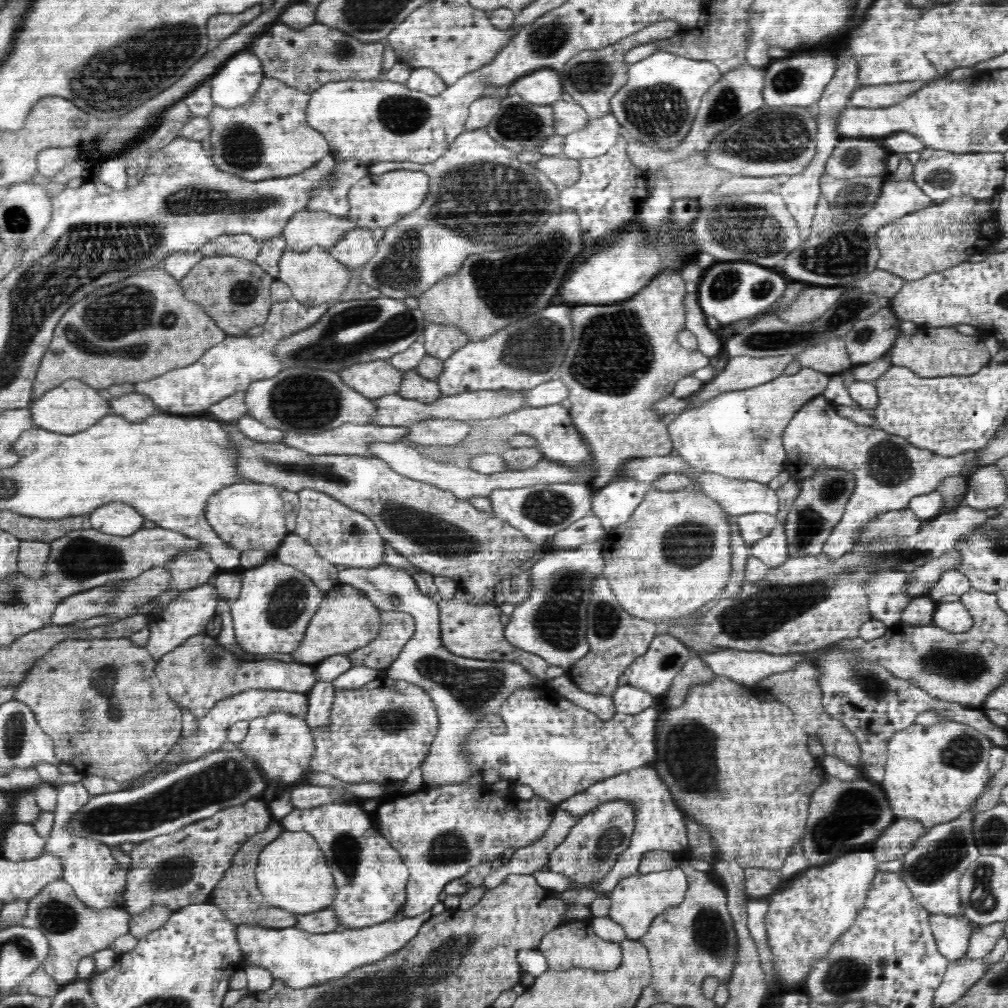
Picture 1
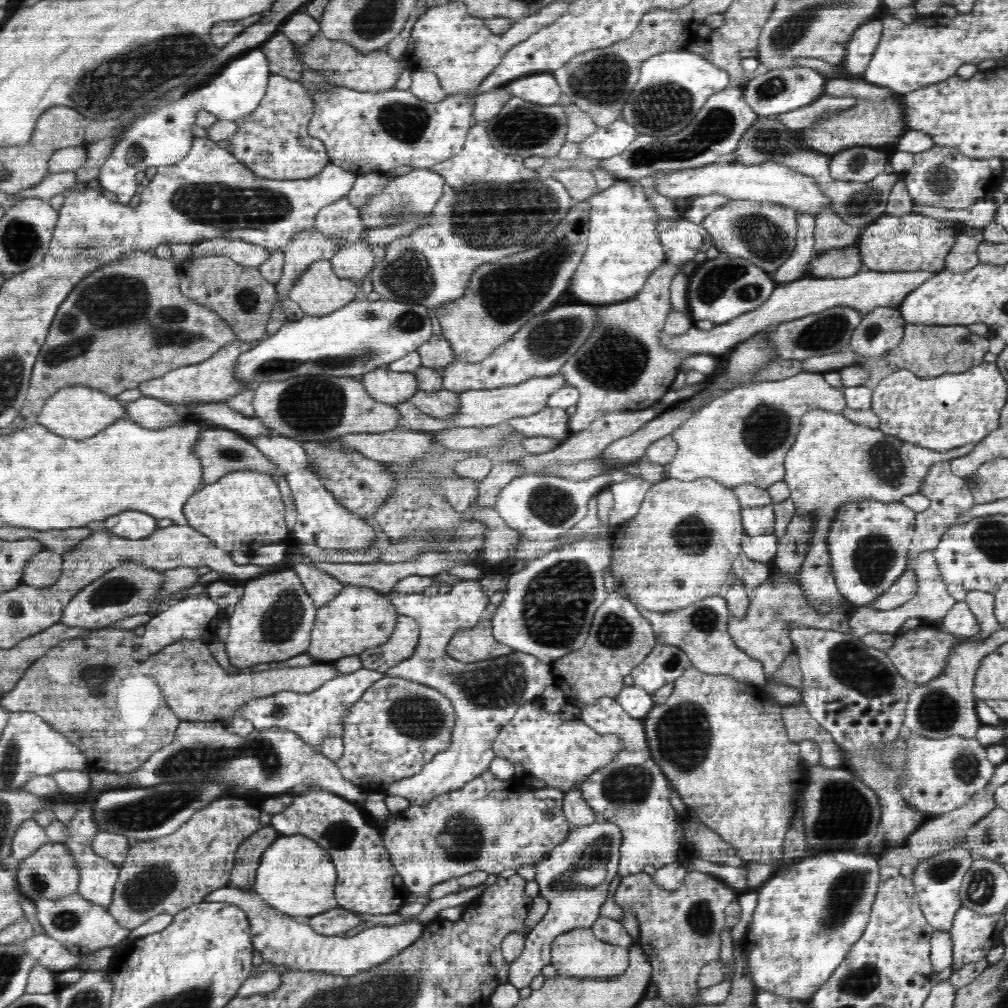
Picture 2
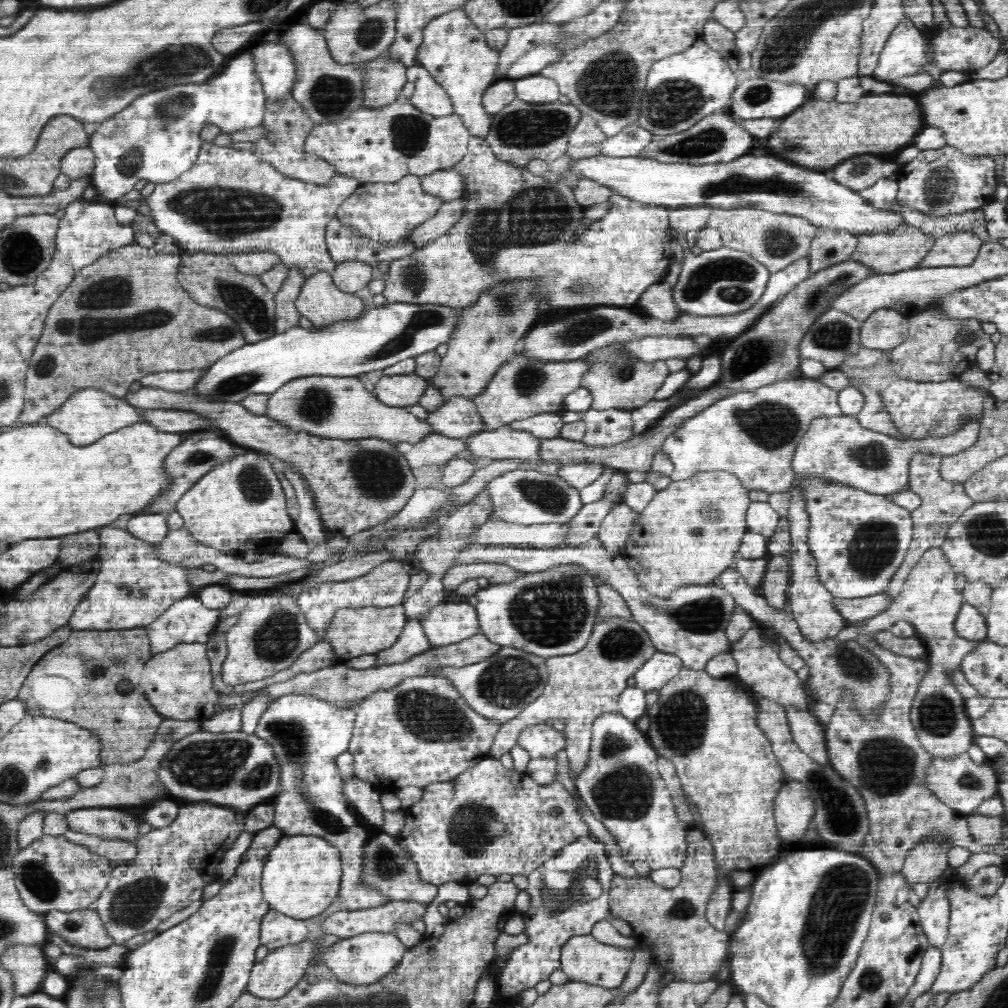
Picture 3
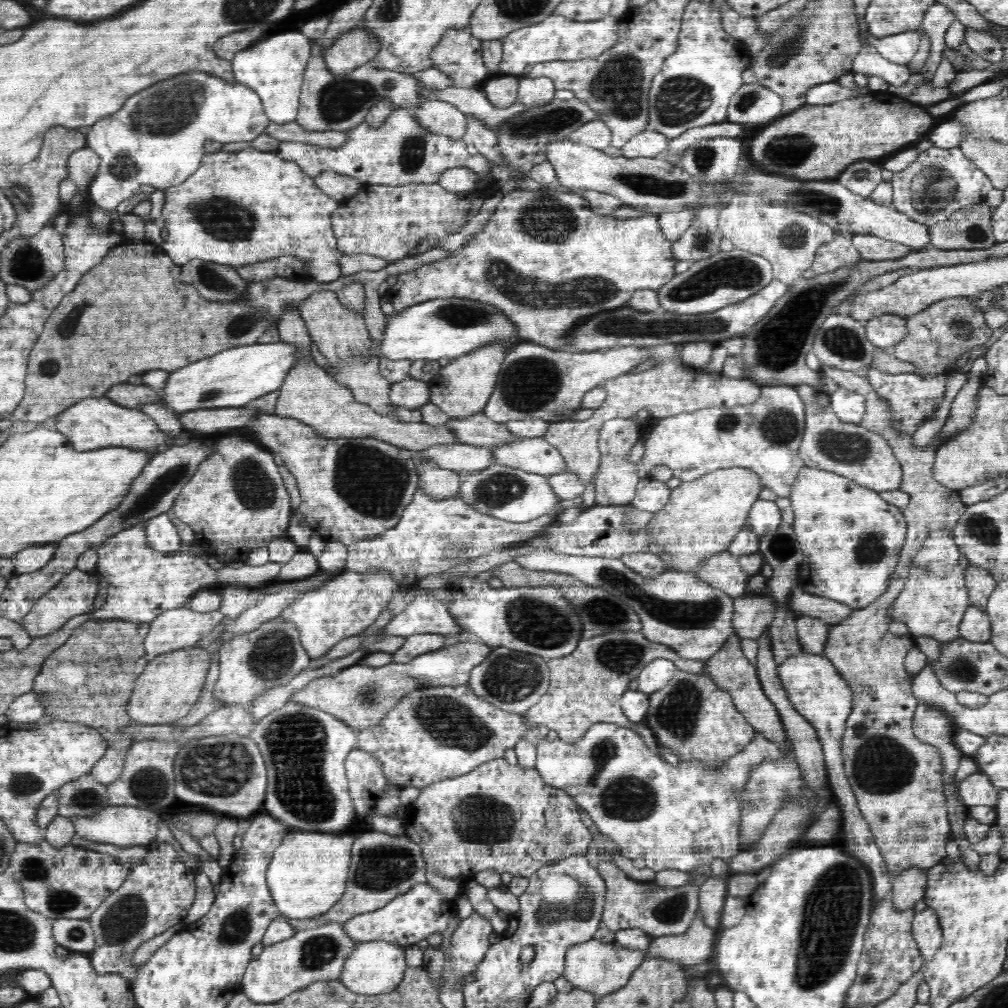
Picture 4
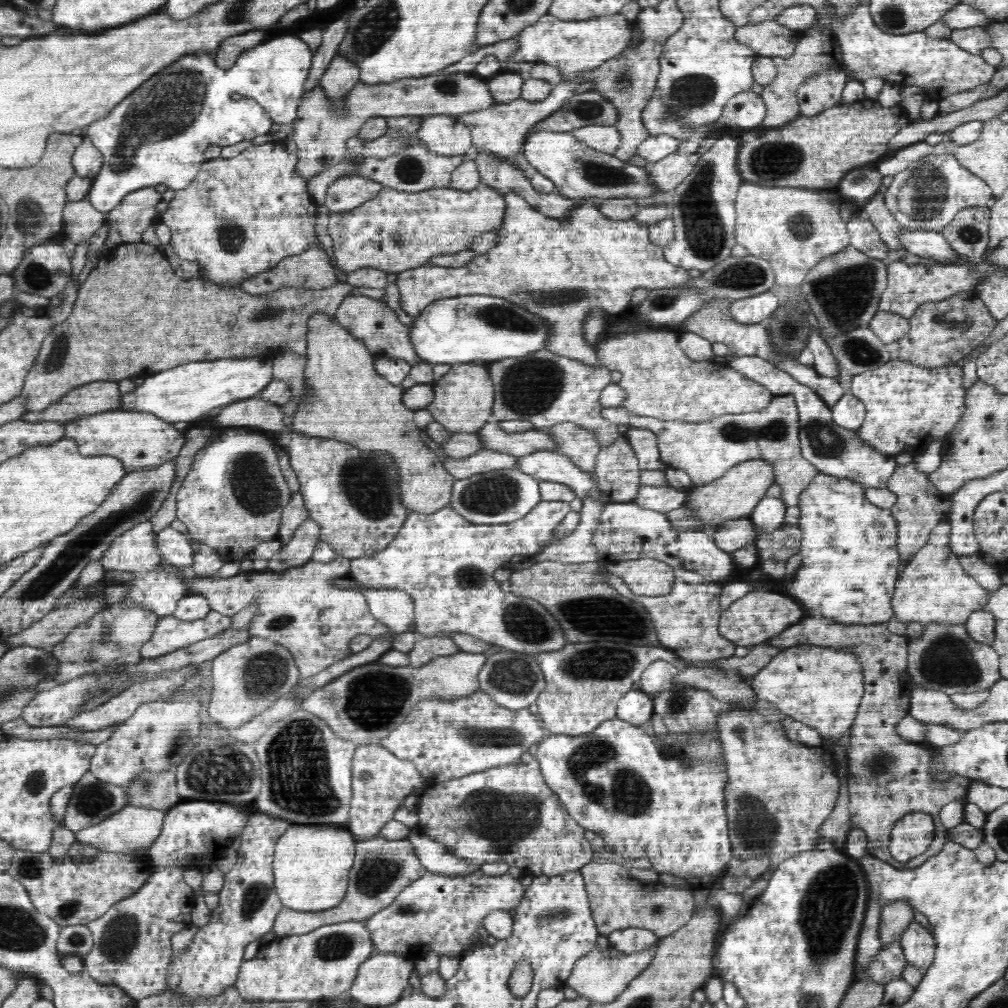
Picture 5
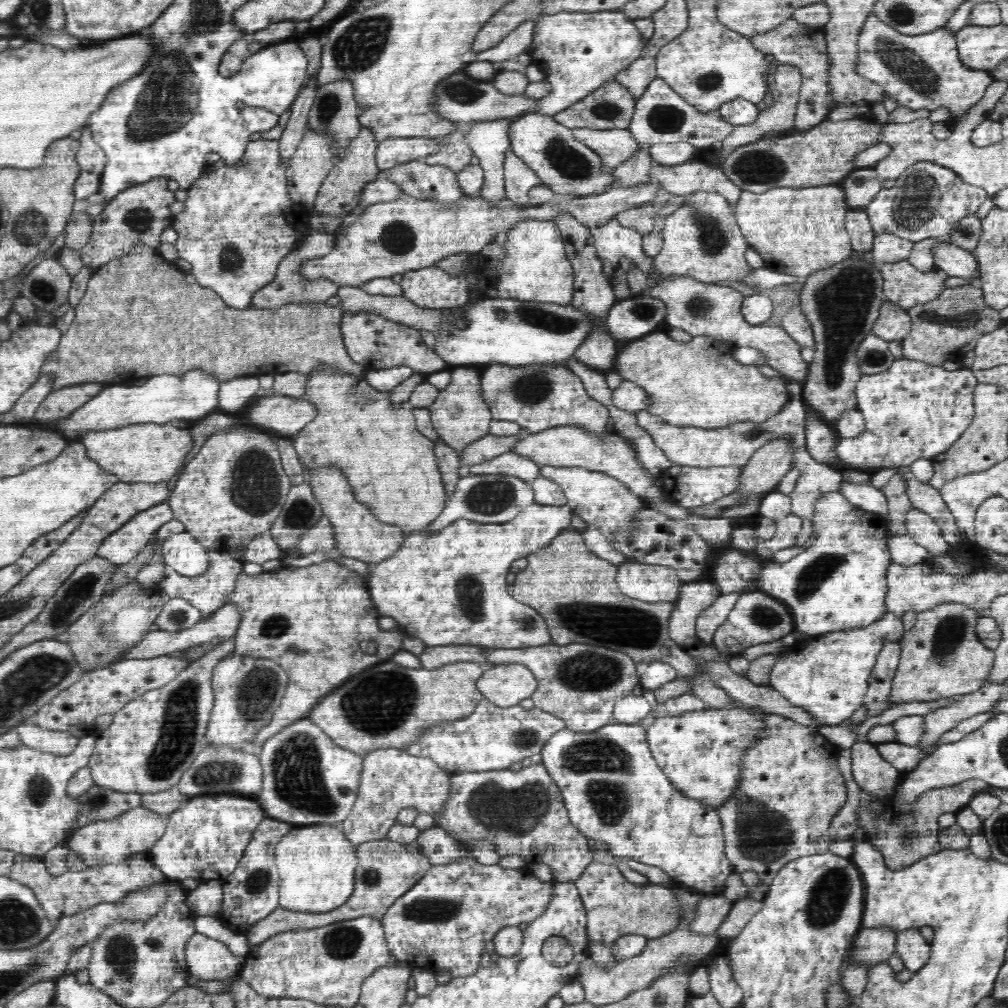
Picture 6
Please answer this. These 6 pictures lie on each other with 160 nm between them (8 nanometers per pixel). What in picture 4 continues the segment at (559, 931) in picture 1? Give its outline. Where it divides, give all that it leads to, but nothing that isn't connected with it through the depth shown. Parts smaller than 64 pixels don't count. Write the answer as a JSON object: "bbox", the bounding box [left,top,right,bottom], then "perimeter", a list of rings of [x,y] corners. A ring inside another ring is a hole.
{"bbox":[563,938,645,999],"perimeter":[[[595,938],[574,944],[568,948],[565,956],[565,972],[563,978],[574,985],[574,988],[591,991],[598,999],[616,990],[620,990],[640,967],[645,953],[638,949],[629,949],[615,940],[604,944]]]}

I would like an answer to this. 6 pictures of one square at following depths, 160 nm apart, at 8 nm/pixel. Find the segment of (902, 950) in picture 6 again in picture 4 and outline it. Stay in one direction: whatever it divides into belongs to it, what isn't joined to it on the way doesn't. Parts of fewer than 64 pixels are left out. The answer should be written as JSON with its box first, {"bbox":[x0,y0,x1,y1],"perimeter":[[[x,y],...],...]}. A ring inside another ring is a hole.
{"bbox":[911,909,943,960],"perimeter":[[[929,909],[916,913],[911,925],[923,960],[932,960],[943,941],[943,929],[937,913]]]}

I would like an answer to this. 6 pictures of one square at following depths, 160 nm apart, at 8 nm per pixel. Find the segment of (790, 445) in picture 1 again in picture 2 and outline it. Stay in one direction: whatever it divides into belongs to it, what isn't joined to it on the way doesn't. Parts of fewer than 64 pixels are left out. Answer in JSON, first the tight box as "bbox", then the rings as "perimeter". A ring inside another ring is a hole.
{"bbox":[784,409,974,611],"perimeter":[[[814,409],[802,416],[800,431],[784,458],[784,481],[789,487],[789,498],[796,512],[815,513],[815,530],[807,556],[799,568],[799,582],[803,583],[806,597],[817,604],[820,611],[828,611],[845,600],[832,576],[826,544],[826,533],[837,508],[849,502],[868,499],[884,503],[901,502],[910,494],[920,493],[920,486],[930,466],[966,456],[974,450],[974,444],[940,452],[910,444],[884,434],[880,429],[855,424],[842,414]]]}

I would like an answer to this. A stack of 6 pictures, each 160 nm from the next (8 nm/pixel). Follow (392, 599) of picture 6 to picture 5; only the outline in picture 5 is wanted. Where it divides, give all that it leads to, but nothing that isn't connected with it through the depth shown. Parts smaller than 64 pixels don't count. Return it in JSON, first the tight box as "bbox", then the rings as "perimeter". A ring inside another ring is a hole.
{"bbox":[348,501,570,710],"perimeter":[[[541,501],[526,516],[519,518],[517,521],[508,522],[506,524],[476,524],[470,522],[463,516],[460,516],[455,510],[452,510],[452,507],[449,505],[441,507],[440,510],[432,511],[429,514],[423,514],[423,511],[413,511],[408,514],[404,524],[398,531],[398,534],[394,536],[392,542],[388,543],[388,546],[386,546],[384,550],[377,551],[376,554],[364,554],[364,556],[360,556],[360,558],[350,559],[350,573],[348,579],[350,579],[352,583],[357,583],[366,589],[398,588],[403,590],[408,596],[411,596],[414,601],[415,614],[413,626],[416,626],[416,634],[418,637],[445,638],[460,633],[460,635],[468,634],[481,639],[482,641],[487,641],[488,643],[501,647],[502,649],[500,651],[487,655],[487,661],[484,662],[482,670],[478,673],[477,679],[480,685],[480,690],[489,694],[490,697],[492,697],[492,700],[496,701],[500,706],[509,708],[510,710],[528,709],[531,704],[534,704],[534,702],[537,701],[539,694],[543,692],[546,686],[543,670],[539,667],[539,663],[535,661],[533,655],[563,649],[568,642],[567,638],[564,638],[566,635],[562,634],[564,628],[558,626],[559,622],[556,622],[556,619],[552,618],[552,615],[546,610],[546,608],[544,608],[544,606],[538,601],[532,600],[532,598],[526,598],[520,595],[515,595],[512,592],[505,593],[502,591],[500,582],[494,579],[494,571],[506,566],[506,562],[512,560],[512,558],[532,555],[533,553],[537,553],[541,548],[544,548],[544,546],[550,544],[556,526],[564,520],[564,516],[566,516],[570,510],[570,503],[568,502]]]}

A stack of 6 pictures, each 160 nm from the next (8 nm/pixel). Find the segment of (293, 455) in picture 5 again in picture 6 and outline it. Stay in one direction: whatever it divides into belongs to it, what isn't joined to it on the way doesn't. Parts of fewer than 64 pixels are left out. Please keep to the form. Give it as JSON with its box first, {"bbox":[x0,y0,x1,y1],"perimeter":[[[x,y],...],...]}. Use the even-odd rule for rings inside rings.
{"bbox":[309,466,405,563],"perimeter":[[[318,466],[309,468],[313,497],[324,509],[324,516],[328,517],[336,539],[336,551],[348,558],[356,558],[365,563],[382,562],[384,558],[394,554],[402,546],[405,533],[391,523],[380,522],[374,515],[374,510],[364,503],[354,499],[352,487],[348,485],[347,477],[338,466]]]}

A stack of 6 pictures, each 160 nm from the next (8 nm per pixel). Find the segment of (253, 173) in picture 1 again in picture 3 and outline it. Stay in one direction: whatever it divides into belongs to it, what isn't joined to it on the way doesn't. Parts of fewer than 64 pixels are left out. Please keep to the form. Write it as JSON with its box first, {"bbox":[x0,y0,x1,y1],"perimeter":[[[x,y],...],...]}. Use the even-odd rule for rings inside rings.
{"bbox":[253,93,337,183],"perimeter":[[[292,93],[285,95],[282,99],[267,100],[266,112],[264,112],[264,135],[253,143],[253,154],[262,161],[268,162],[276,172],[284,174],[285,177],[297,178],[309,183],[328,183],[334,174],[337,174],[335,166],[332,166],[320,156],[308,155],[305,148],[305,140],[313,129],[310,114],[306,107],[300,106]]]}

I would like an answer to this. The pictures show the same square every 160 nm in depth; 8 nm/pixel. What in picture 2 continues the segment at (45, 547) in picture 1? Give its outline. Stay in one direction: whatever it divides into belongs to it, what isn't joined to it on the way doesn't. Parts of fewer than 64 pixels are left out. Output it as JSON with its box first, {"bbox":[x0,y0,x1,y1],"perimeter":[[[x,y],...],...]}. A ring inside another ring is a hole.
{"bbox":[22,548,62,588],"perimeter":[[[45,548],[34,554],[22,570],[22,584],[42,588],[58,582],[62,574],[62,555]]]}

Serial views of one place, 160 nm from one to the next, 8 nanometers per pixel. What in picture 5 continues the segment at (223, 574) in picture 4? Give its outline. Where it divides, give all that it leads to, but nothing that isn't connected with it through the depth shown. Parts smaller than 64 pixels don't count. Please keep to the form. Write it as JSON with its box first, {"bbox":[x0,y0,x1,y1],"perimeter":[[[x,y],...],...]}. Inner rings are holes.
{"bbox":[264,519,320,574],"perimeter":[[[312,519],[305,520],[296,528],[290,542],[287,542],[267,564],[264,571],[281,574],[292,567],[299,567],[311,560],[312,552],[320,541],[320,525]]]}

